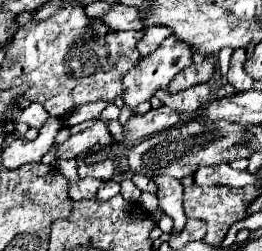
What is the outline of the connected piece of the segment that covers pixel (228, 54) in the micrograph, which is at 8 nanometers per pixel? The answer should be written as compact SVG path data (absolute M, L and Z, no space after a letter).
M226 47L223 48L218 54L218 68L220 73L225 76L230 66L233 49Z

